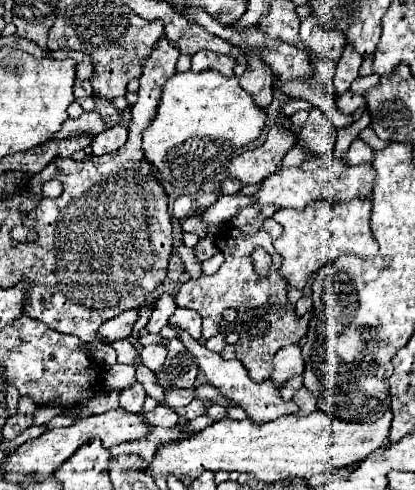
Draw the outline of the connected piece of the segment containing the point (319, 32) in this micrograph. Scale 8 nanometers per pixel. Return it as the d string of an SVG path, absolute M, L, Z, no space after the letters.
M308 16L300 24L300 40L308 50L316 54L316 58L328 58L332 62L338 62L346 44L344 34L338 30L326 30L322 22L314 16Z

